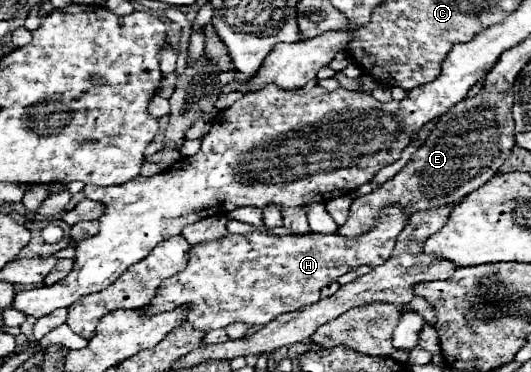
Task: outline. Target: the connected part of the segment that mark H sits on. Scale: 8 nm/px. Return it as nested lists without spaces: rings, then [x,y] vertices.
[[[387,206],[383,208],[377,226],[357,238],[343,238],[341,234],[305,234],[305,236],[277,236],[277,234],[269,234],[265,224],[263,224],[263,216],[259,208],[239,208],[229,212],[231,218],[249,222],[251,226],[255,226],[255,232],[249,234],[227,234],[221,240],[215,242],[201,242],[191,246],[189,250],[189,264],[183,272],[167,278],[167,282],[163,282],[163,286],[159,286],[155,298],[141,308],[141,312],[145,316],[155,316],[167,310],[175,310],[177,306],[185,306],[187,308],[187,320],[203,332],[215,330],[215,328],[225,328],[233,322],[247,322],[253,326],[265,326],[267,322],[271,322],[273,318],[277,318],[279,314],[285,312],[293,312],[299,310],[303,306],[315,304],[321,294],[319,290],[331,282],[337,280],[341,274],[355,270],[359,266],[381,266],[393,252],[395,240],[399,236],[399,232],[407,226],[409,218],[403,214],[401,206]]]

